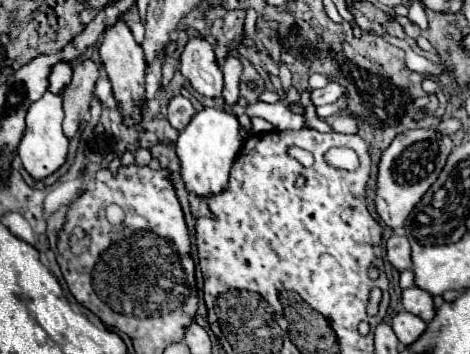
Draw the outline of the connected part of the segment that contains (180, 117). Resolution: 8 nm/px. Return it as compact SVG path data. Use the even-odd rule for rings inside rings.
M174 96L168 104L168 122L176 130L184 130L194 114L196 114L196 110L192 108L190 100L186 100L184 96Z

